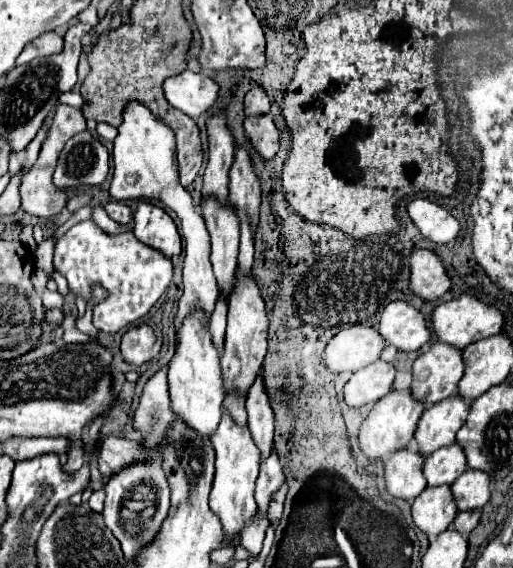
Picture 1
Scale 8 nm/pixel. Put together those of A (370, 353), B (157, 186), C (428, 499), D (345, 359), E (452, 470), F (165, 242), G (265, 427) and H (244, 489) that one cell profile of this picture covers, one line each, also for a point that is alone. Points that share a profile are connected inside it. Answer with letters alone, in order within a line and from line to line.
A D
B
C
E
F
G
H

